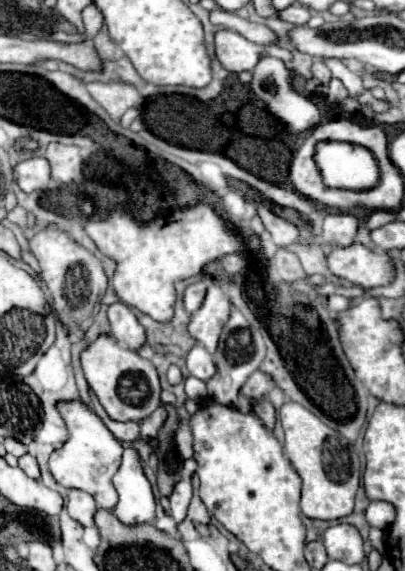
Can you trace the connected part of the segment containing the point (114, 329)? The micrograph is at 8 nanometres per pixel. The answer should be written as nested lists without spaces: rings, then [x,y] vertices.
[[[122,302],[112,304],[108,308],[108,320],[110,320],[110,334],[122,346],[126,346],[130,350],[136,350],[144,344],[144,340],[146,340],[144,328],[140,326],[134,312],[126,304],[122,304]]]

